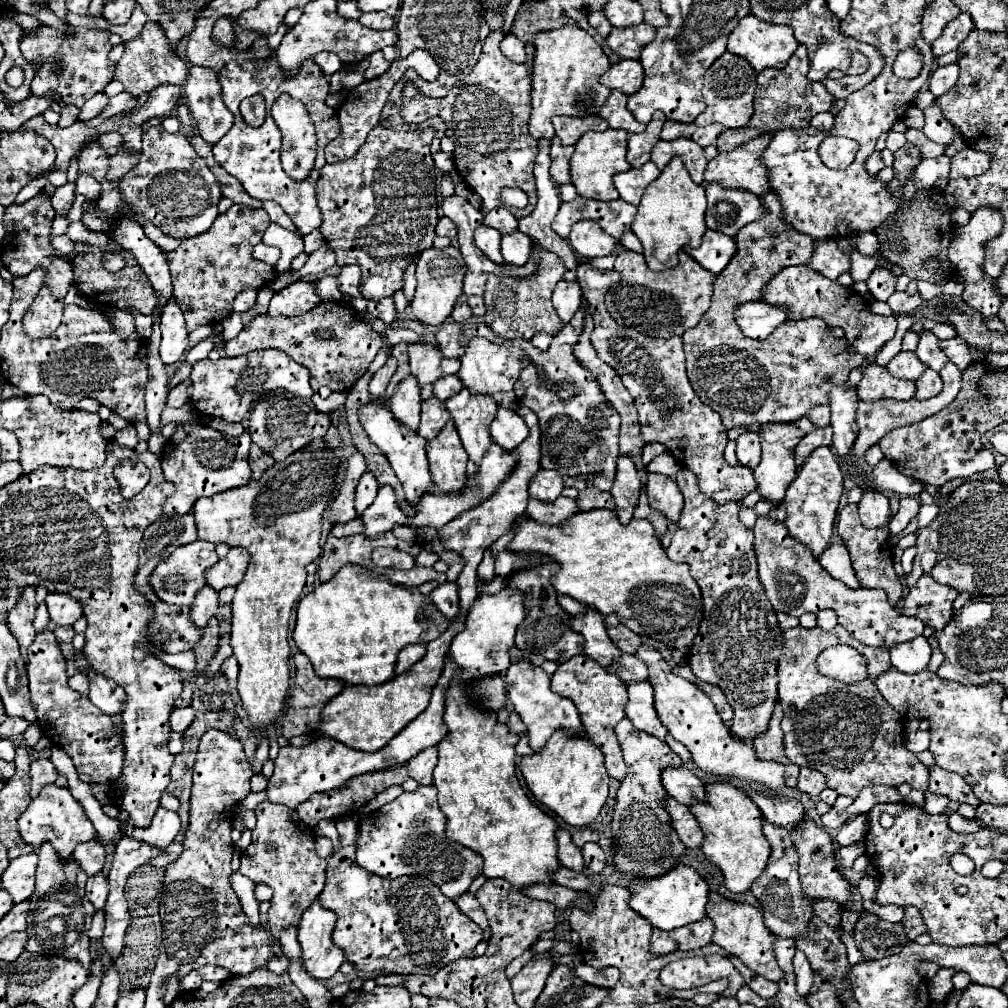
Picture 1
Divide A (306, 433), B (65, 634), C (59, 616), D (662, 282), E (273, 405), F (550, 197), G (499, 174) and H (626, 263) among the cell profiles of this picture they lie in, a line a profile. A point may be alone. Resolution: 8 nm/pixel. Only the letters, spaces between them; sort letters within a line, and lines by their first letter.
A E
B
C
D H
F
G

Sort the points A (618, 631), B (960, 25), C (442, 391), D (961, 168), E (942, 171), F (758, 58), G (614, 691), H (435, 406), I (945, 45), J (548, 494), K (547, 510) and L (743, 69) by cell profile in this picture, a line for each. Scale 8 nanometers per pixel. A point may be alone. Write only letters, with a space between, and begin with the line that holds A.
A
B I
C
D
E
F
G
H
J
K
L

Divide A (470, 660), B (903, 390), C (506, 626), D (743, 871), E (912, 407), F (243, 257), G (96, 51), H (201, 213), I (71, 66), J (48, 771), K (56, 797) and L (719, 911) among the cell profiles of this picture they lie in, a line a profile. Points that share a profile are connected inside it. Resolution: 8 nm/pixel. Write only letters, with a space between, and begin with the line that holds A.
A C
B
D
E
F
G I
H
J
K
L

